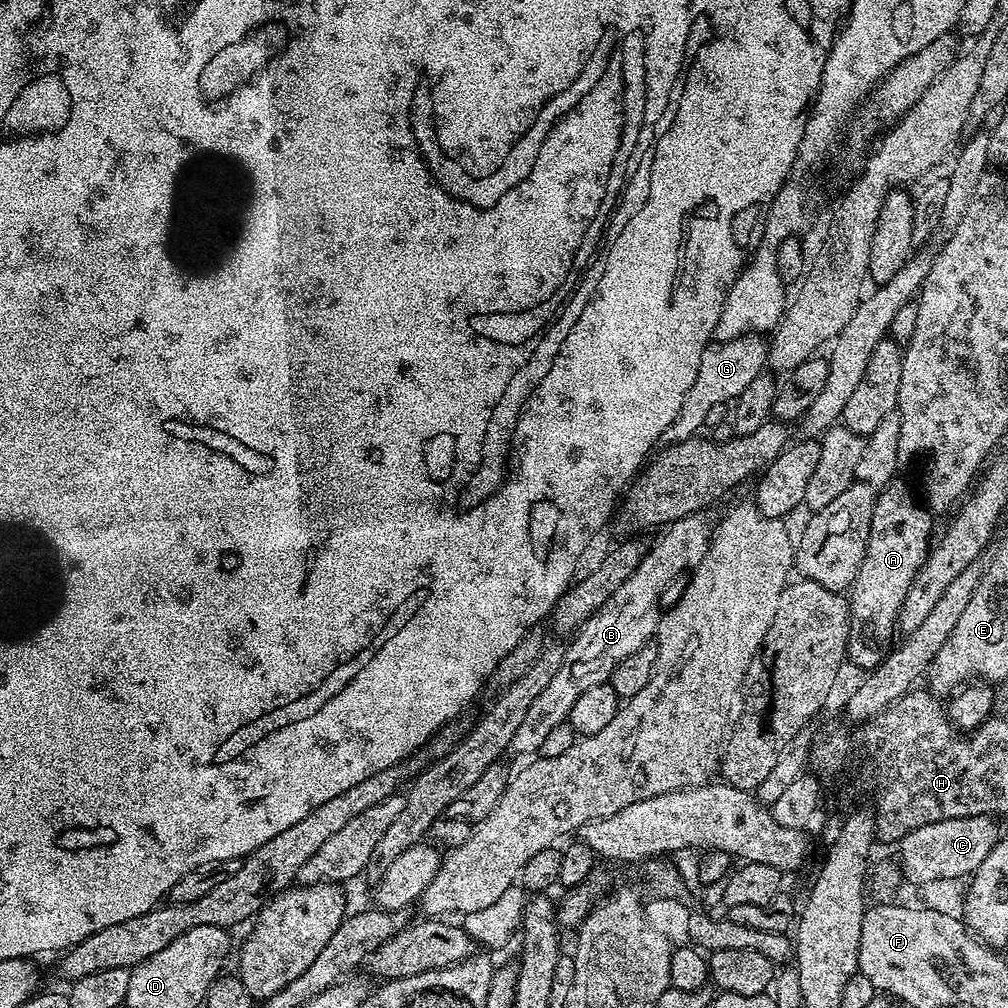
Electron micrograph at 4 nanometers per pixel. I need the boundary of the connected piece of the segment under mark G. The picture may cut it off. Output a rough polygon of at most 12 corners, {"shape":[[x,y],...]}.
{"shape":[[760,334],[709,344],[663,443],[697,435],[768,364]]}

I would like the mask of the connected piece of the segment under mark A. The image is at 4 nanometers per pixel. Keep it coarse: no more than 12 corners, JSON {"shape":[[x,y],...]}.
{"shape":[[903,478],[876,493],[848,600],[847,659],[892,651],[934,516]]}

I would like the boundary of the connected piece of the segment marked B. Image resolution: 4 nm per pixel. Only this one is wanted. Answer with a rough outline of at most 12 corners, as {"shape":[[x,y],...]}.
{"shape":[[678,518],[567,645],[511,751],[539,753],[590,686],[655,637],[714,520]]}

